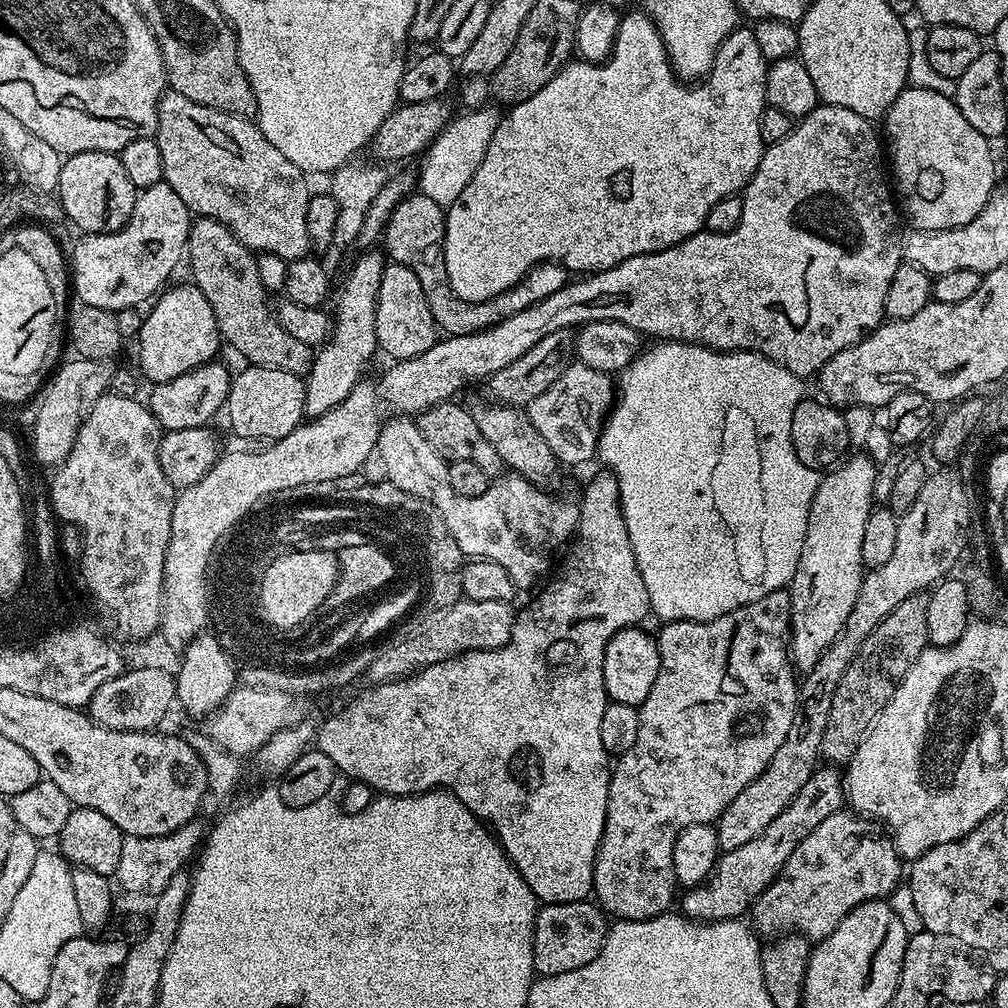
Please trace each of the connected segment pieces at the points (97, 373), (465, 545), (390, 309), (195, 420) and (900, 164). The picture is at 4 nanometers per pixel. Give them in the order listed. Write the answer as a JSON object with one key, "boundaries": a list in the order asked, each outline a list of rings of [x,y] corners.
{"boundaries":[[[[65,359],[47,381],[40,409],[36,412],[36,421],[32,424],[32,452],[40,464],[59,466],[68,457],[86,414],[90,414],[94,402],[98,402],[98,398],[112,386],[114,368],[109,361],[71,359]]],[[[403,414],[388,419],[383,421],[376,443],[386,480],[398,490],[431,503],[465,557],[498,562],[498,566],[510,574],[517,589],[539,585],[556,551],[576,536],[576,526],[580,523],[579,503],[547,496],[541,485],[532,484],[517,474],[493,479],[486,494],[478,494],[478,498],[462,498],[462,494],[450,486],[449,461],[442,459],[438,450],[426,442],[419,423]]],[[[385,263],[382,270],[382,286],[378,286],[378,306],[376,307],[376,347],[381,353],[389,356],[389,361],[409,360],[415,356],[426,354],[430,346],[438,339],[438,329],[434,322],[434,314],[430,314],[430,302],[426,302],[426,294],[422,294],[422,282],[418,282],[418,274],[401,264]]],[[[221,362],[203,364],[170,382],[155,385],[146,397],[148,409],[164,432],[190,430],[211,425],[216,411],[223,409],[228,402],[228,391],[232,385],[233,373]]],[[[905,86],[882,118],[883,124],[894,192],[903,215],[906,220],[908,215],[915,231],[966,226],[997,191],[996,160],[988,145],[989,137],[978,134],[962,118],[962,110],[958,110],[953,97],[932,89]]]]}

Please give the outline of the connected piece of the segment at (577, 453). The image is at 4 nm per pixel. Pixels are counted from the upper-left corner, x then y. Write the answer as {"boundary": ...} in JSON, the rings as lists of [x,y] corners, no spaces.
{"boundary":[[[572,362],[550,387],[534,398],[534,402],[526,405],[526,411],[534,430],[542,434],[546,446],[550,446],[557,461],[564,465],[584,464],[597,455],[600,430],[613,407],[613,377],[602,370]]]}

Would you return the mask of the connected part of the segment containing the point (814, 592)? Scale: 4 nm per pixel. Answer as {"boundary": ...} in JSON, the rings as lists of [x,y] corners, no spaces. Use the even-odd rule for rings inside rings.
{"boundary":[[[851,456],[833,467],[820,481],[810,506],[802,558],[798,558],[798,570],[790,585],[790,655],[793,665],[804,674],[816,665],[818,658],[822,658],[850,618],[850,610],[854,610],[860,584],[864,581],[866,569],[862,562],[862,533],[866,518],[874,507],[872,491],[877,465],[868,456]]]}

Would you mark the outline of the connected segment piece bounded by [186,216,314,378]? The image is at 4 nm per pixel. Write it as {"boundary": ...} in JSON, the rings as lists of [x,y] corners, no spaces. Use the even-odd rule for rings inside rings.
{"boundary":[[[201,216],[193,219],[188,229],[186,256],[189,261],[192,259],[191,283],[195,284],[198,290],[202,290],[202,294],[206,294],[206,302],[210,302],[210,310],[214,310],[221,341],[227,347],[229,344],[238,355],[245,356],[249,365],[257,368],[277,368],[301,378],[307,377],[314,359],[313,345],[298,342],[298,338],[294,338],[290,330],[282,330],[273,305],[268,305],[270,292],[264,288],[259,277],[257,257],[252,249],[238,242],[238,238],[234,238],[232,231],[222,222]]]}

